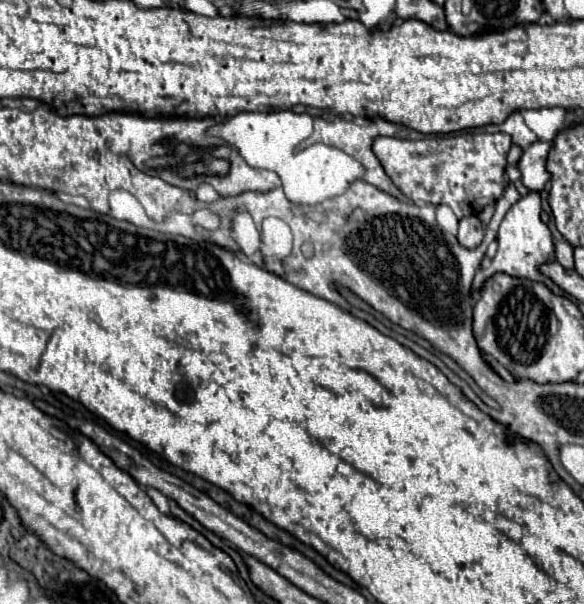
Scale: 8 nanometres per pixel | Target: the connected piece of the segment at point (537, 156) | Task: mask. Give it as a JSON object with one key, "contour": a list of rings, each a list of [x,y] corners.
{"contour":[[[537,140],[529,148],[525,148],[517,164],[517,168],[521,170],[521,182],[533,192],[541,192],[551,182],[551,174],[547,170],[547,154],[551,148],[553,142]]]}

